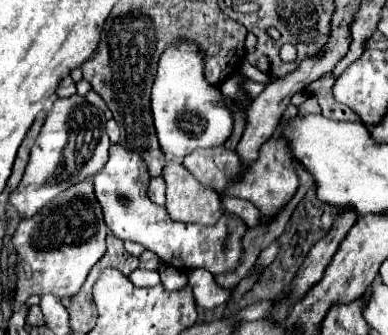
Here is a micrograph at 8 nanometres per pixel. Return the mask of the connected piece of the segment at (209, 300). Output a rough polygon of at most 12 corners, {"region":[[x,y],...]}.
{"region":[[189,270],[197,306],[225,304],[231,290],[219,288],[213,274]]}

